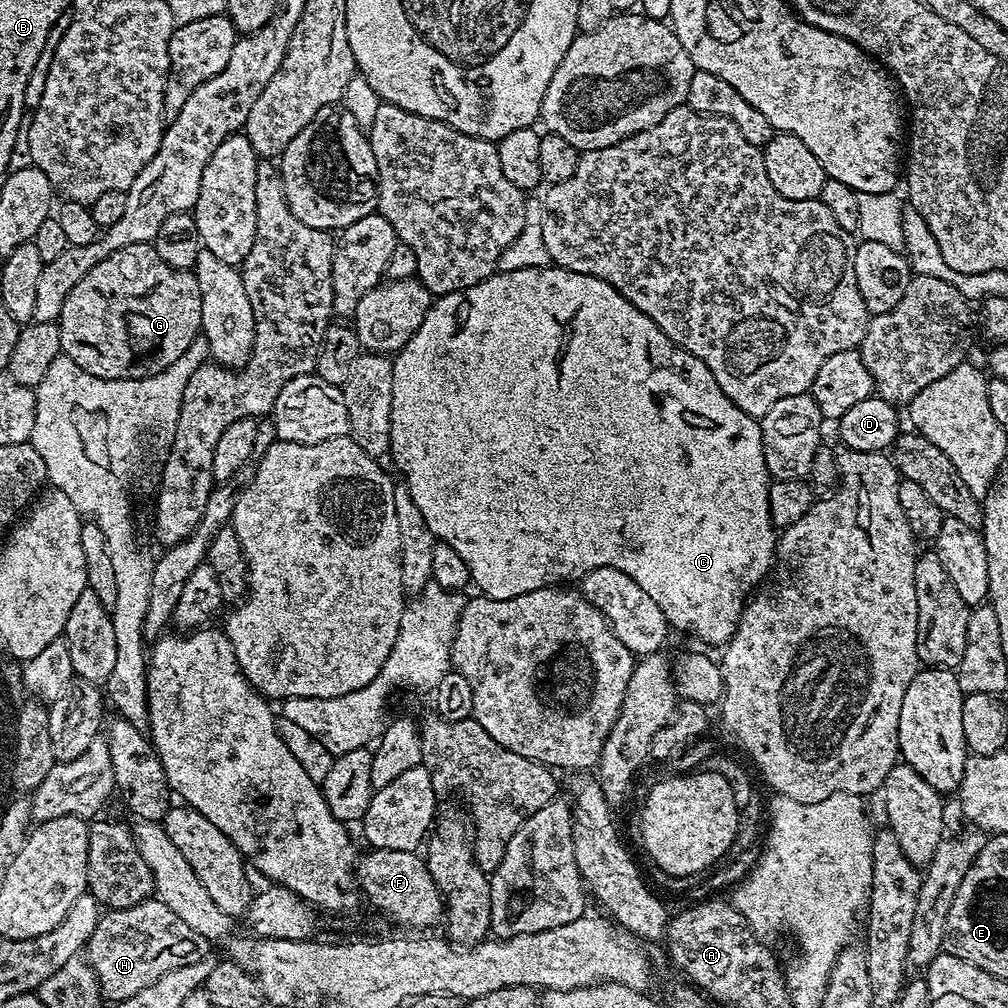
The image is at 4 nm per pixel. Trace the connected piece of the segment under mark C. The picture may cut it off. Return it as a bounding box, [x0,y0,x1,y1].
[390,266,778,646]

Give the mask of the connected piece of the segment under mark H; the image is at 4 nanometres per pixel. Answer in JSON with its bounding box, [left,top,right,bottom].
[86,898,210,1002]

